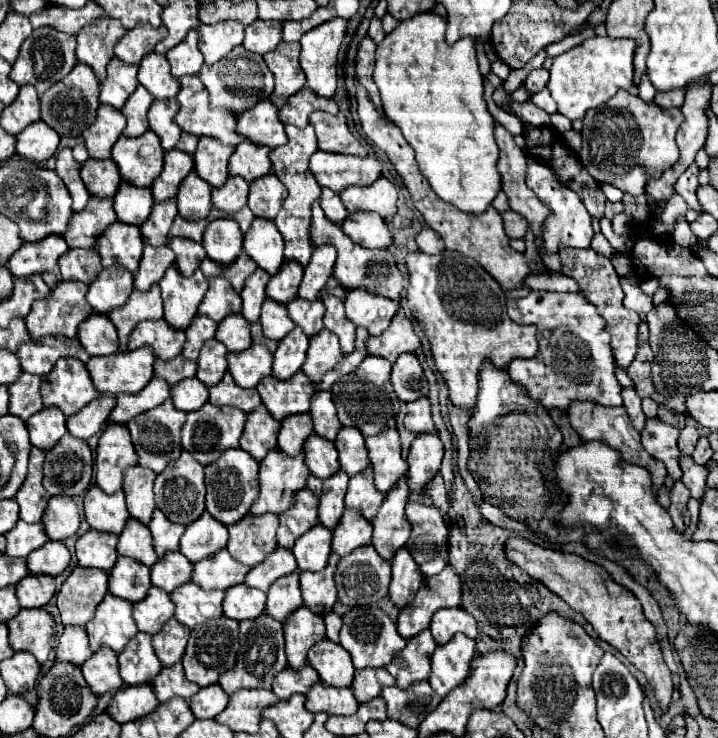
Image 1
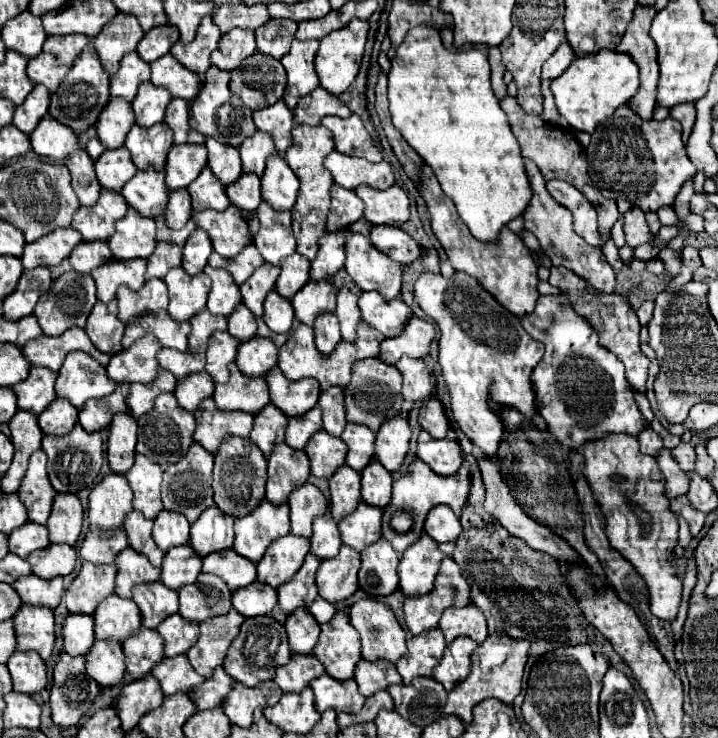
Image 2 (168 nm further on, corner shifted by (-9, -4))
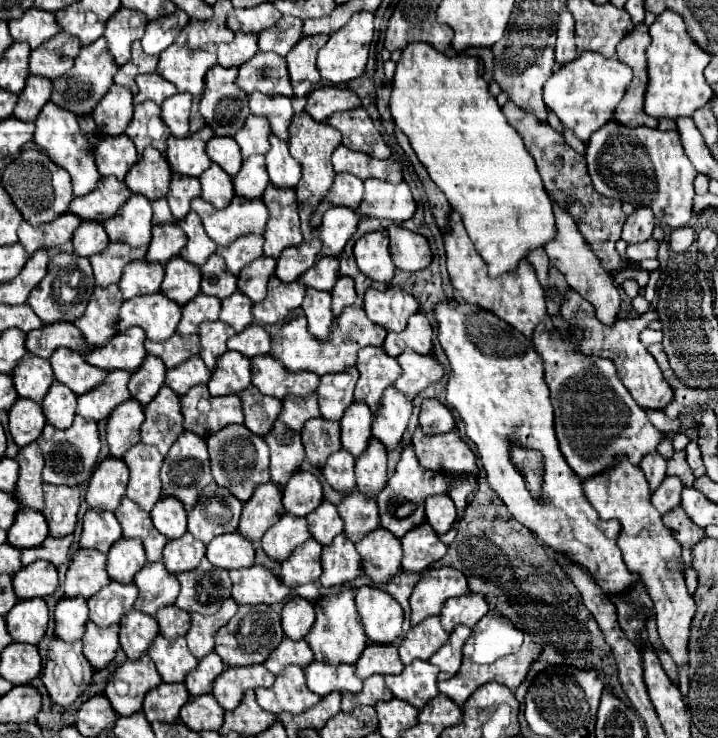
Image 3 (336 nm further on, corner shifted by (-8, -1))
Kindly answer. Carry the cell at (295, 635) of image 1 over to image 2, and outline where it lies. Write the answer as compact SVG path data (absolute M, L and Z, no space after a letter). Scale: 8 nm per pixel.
M295 609L295 613L287 615L285 621L289 645L293 653L311 653L319 639L319 623L307 609Z

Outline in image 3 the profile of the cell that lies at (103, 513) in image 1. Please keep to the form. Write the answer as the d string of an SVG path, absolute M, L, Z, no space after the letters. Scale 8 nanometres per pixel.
M112 456L106 458L94 470L92 480L88 484L86 492L88 506L96 510L114 512L120 506L122 498L126 496L126 484L128 484L128 468L124 460Z

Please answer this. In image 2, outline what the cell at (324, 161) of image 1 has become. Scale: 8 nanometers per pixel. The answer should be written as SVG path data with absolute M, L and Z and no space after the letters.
M331 151L325 159L325 167L331 171L335 183L345 189L355 189L363 183L373 189L387 189L395 183L387 161L371 163L361 157L349 157L339 151Z

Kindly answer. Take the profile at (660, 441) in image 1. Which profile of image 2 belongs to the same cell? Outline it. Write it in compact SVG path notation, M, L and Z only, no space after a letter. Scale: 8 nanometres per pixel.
M663 449L657 457L659 469L663 473L663 481L665 481L665 497L667 499L675 499L679 495L687 493L687 485L689 485L689 477L687 473L683 473L677 465L677 461L673 459L669 449Z

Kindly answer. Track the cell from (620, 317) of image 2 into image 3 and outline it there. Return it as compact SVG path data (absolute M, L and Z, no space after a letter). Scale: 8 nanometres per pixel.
M570 288L570 294L566 294L566 302L562 302L562 316L570 322L570 326L584 330L584 340L580 344L580 352L614 360L624 386L630 390L632 398L642 408L662 410L672 400L672 390L666 384L666 380L662 378L662 372L660 372L654 356L640 342L640 332L646 328L646 324L650 320L658 319L655 310L650 310L638 318L618 318L618 322L614 322L614 326L602 326L602 322L598 322L598 318L594 316L594 306L586 306L584 298L576 290Z

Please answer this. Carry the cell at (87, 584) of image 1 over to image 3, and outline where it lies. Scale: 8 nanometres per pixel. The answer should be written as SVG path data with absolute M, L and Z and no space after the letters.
M78 550L68 564L64 594L68 598L82 596L86 600L92 594L98 594L108 580L106 554L98 554L96 550Z

